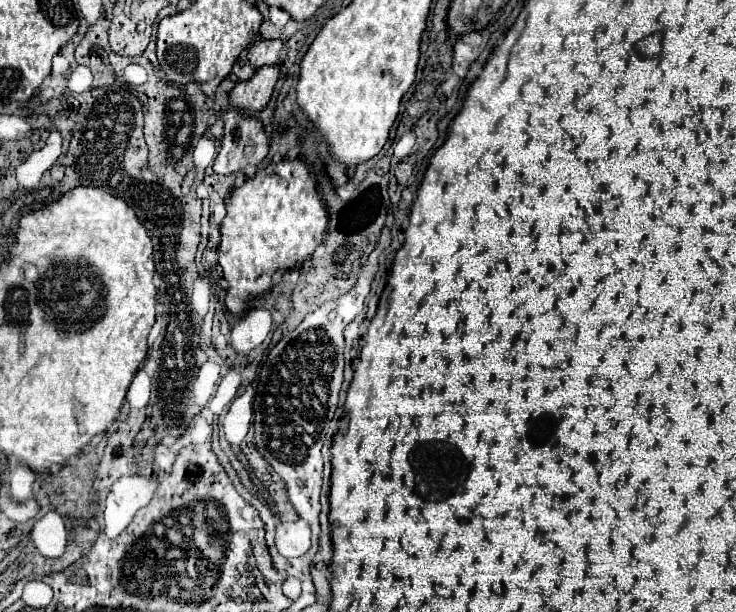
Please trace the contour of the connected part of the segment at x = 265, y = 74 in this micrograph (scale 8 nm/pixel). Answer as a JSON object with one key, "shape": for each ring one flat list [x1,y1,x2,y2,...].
{"shape":[[262,66,250,80,236,82,236,86,230,92,230,106,240,108,250,116,262,112,272,96,278,72,280,72,278,66]]}

